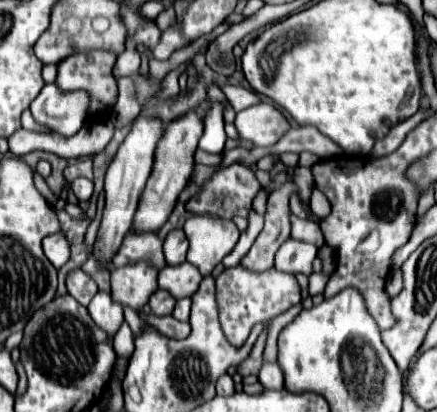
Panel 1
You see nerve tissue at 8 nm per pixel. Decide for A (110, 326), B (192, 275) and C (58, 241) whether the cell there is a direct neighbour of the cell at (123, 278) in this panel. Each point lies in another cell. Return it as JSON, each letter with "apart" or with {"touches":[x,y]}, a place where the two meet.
{"A":{"touches":[114,300]},"B":{"touches":[156,279]},"C":"apart"}

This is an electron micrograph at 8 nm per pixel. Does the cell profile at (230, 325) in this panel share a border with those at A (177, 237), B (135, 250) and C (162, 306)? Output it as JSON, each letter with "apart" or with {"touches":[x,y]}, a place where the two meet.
{"A":"apart","B":"apart","C":"apart"}

